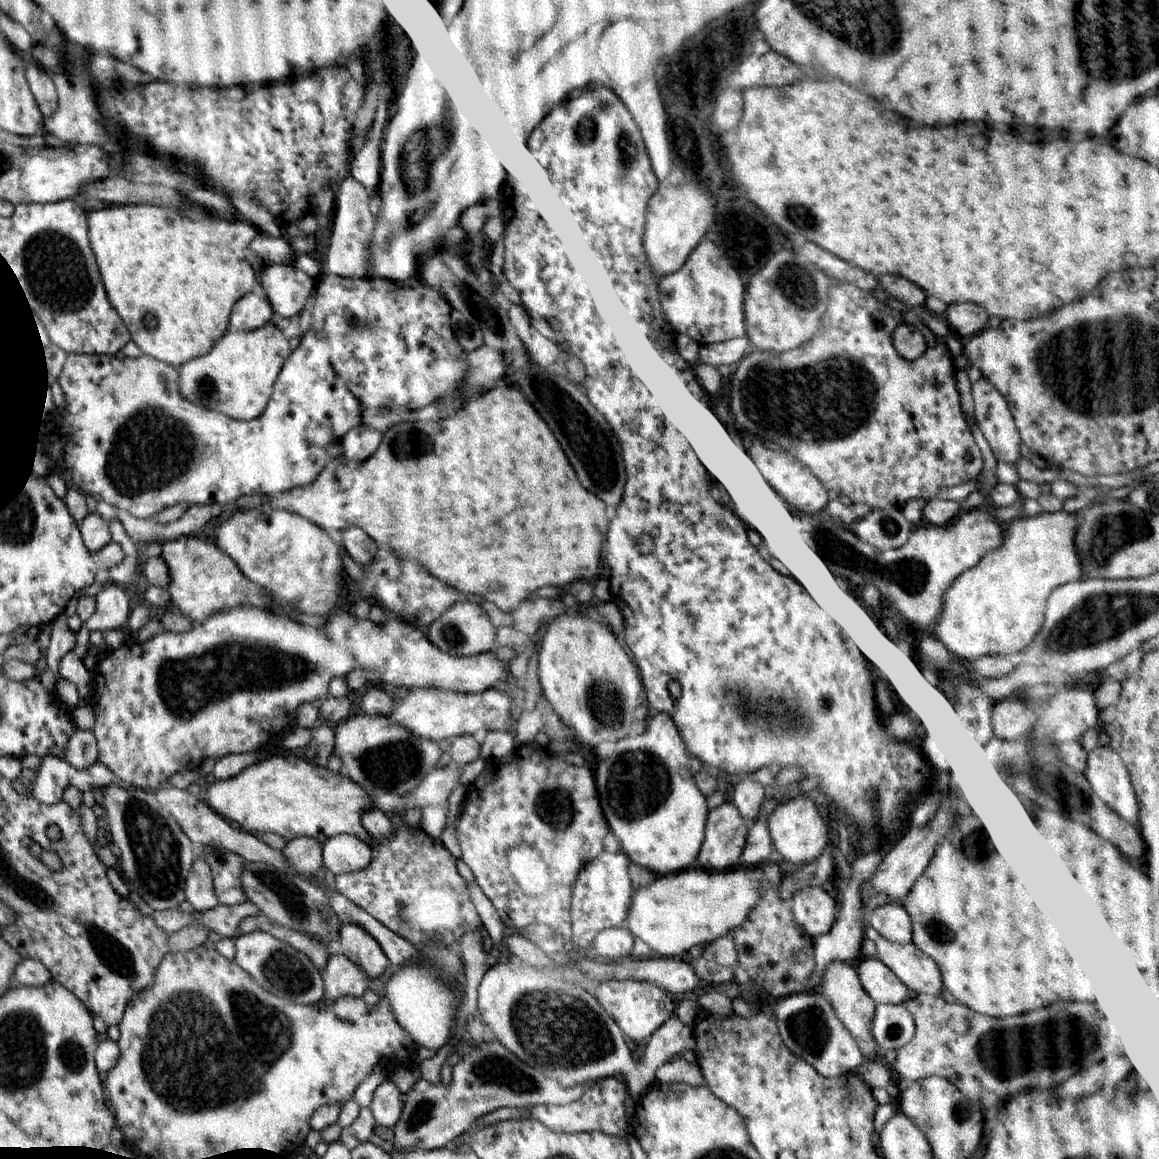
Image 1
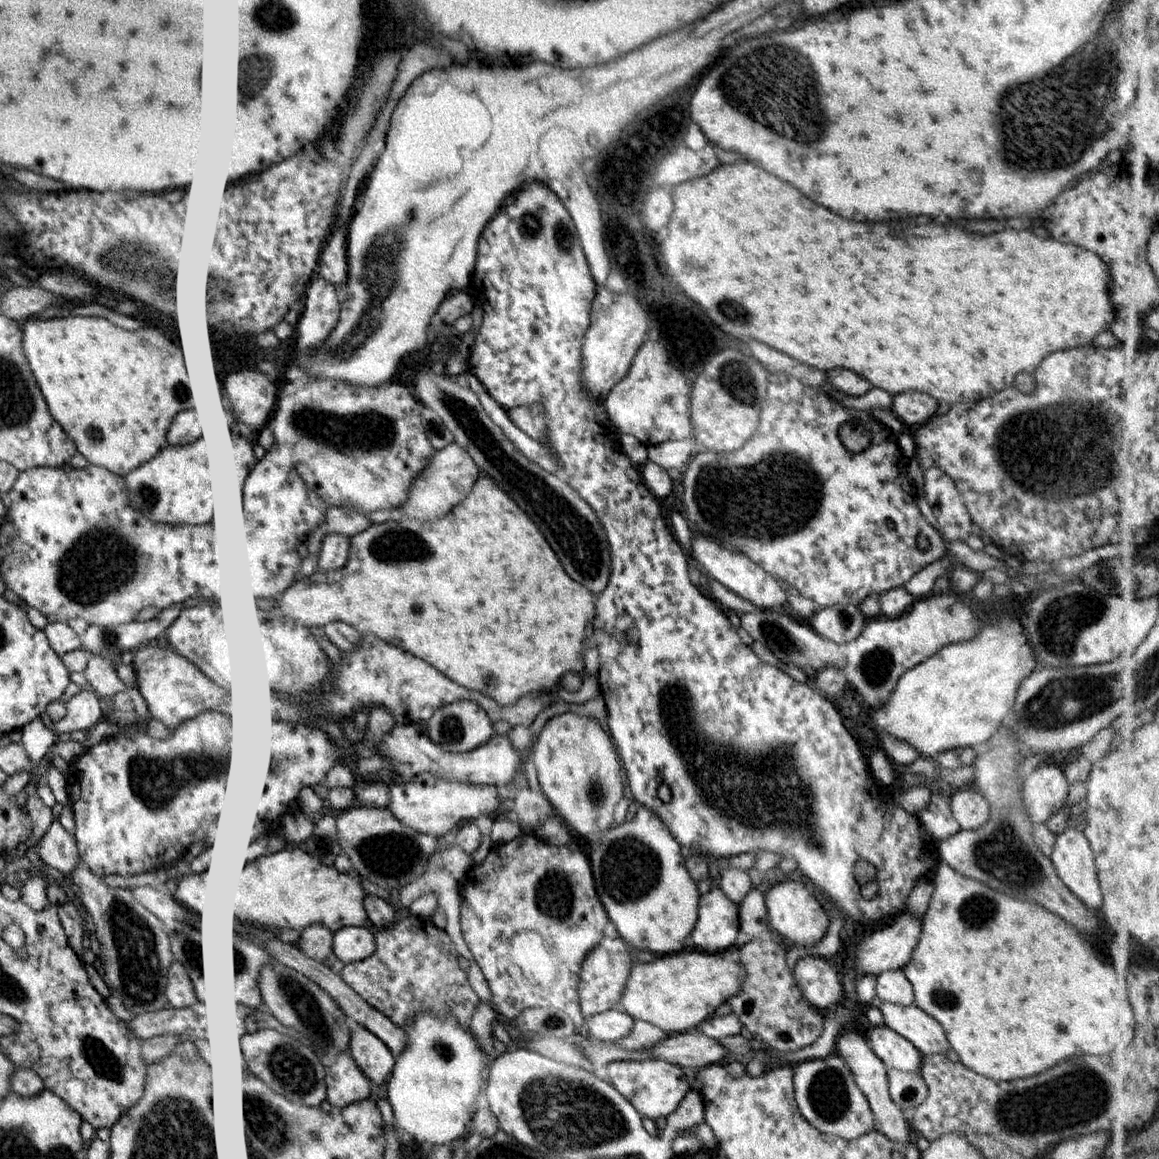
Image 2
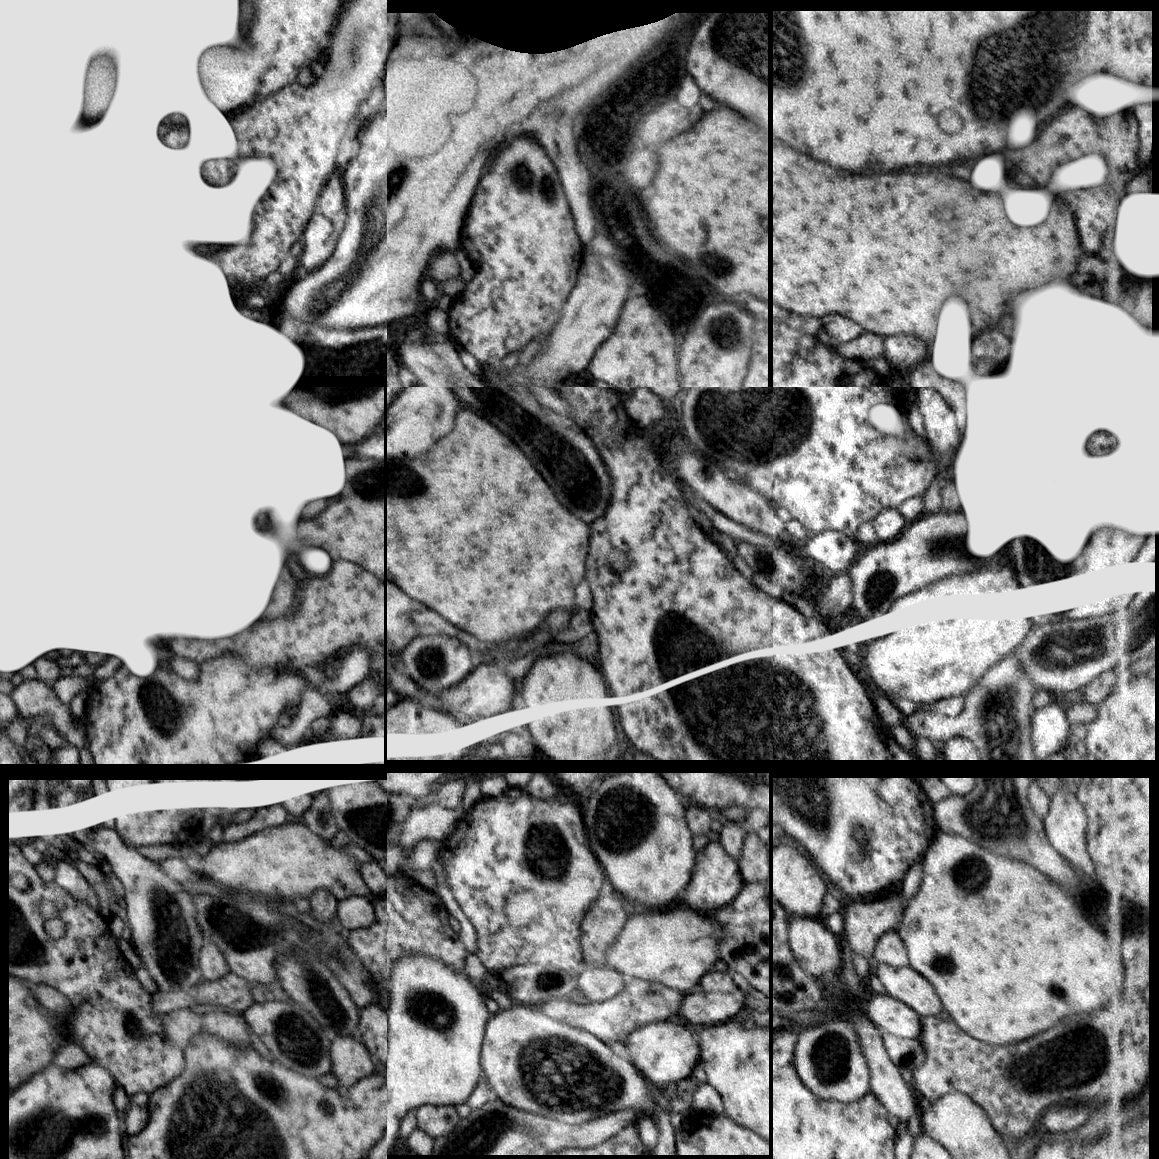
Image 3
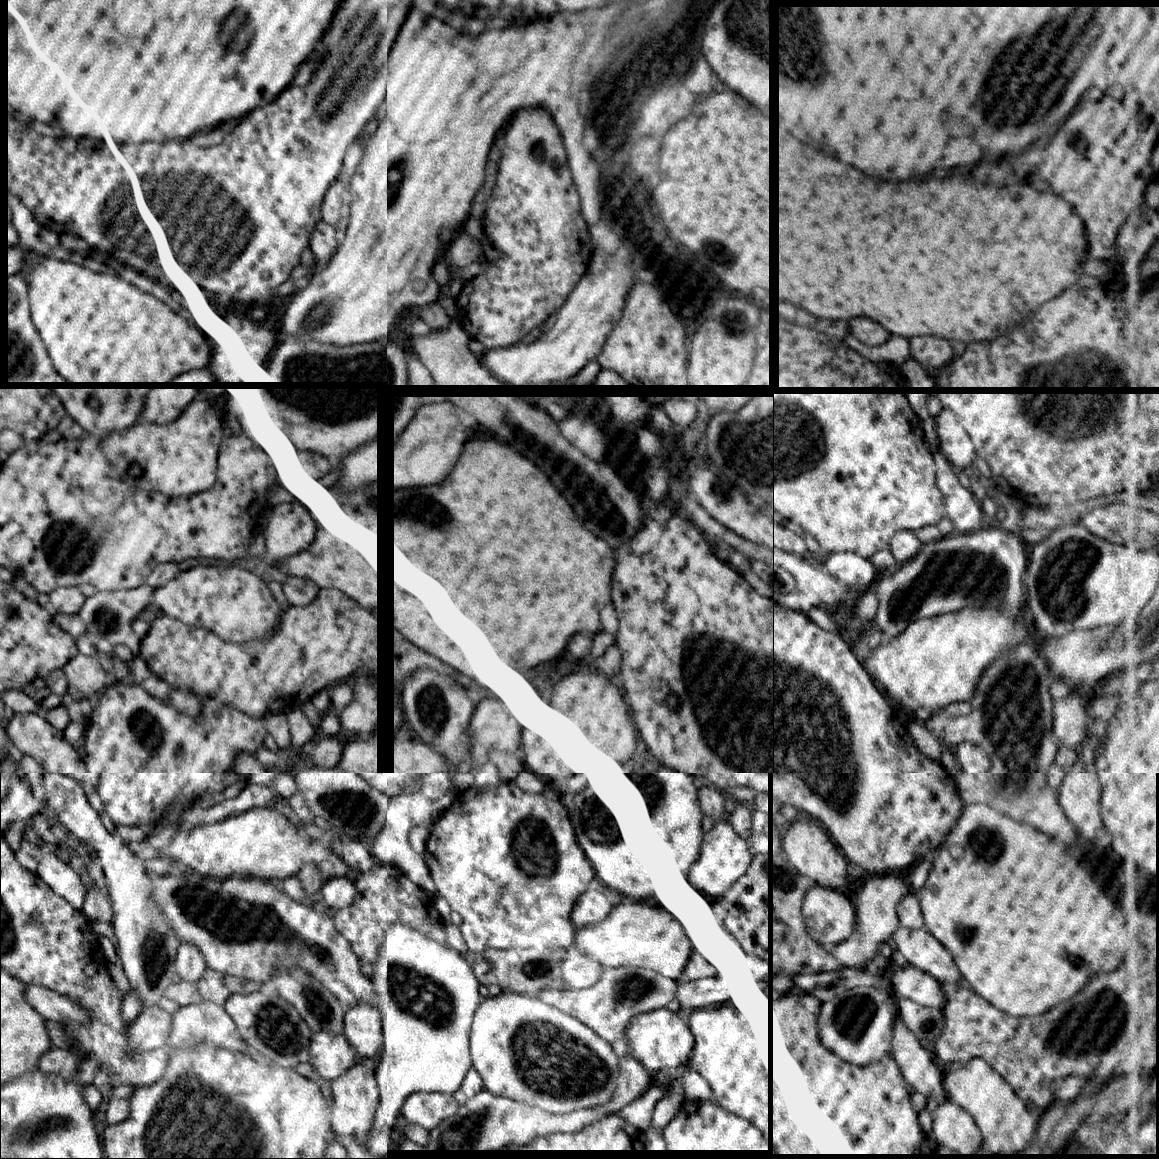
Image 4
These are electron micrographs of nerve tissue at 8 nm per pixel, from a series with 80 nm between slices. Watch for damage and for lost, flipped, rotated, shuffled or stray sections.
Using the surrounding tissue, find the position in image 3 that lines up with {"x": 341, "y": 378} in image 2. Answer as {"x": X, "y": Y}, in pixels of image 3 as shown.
{"x": 339, "y": 314}

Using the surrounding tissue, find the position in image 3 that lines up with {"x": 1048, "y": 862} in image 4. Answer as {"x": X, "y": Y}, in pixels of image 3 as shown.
{"x": 1033, "y": 892}

